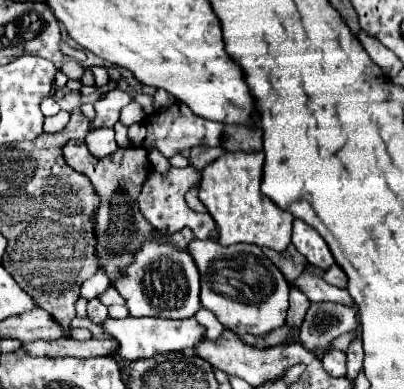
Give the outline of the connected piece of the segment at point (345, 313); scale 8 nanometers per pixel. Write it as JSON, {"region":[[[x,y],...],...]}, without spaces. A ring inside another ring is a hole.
{"region":[[[317,302],[311,304],[311,308],[303,318],[299,342],[307,350],[315,350],[315,348],[327,350],[333,338],[345,332],[353,332],[355,326],[357,326],[357,314],[351,312],[349,306]]]}

